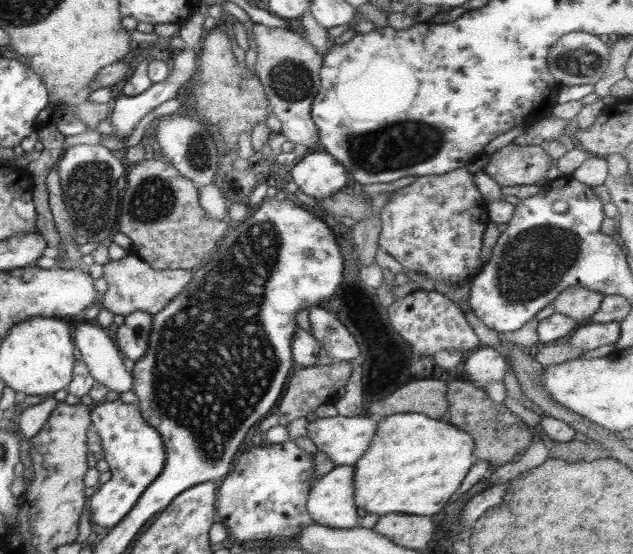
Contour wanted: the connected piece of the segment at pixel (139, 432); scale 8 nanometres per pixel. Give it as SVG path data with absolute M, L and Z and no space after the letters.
M122 400L107 401L91 411L92 428L101 437L103 459L109 465L110 481L90 497L92 523L99 530L115 527L134 508L140 495L162 473L166 450L162 436L142 417L140 408Z

